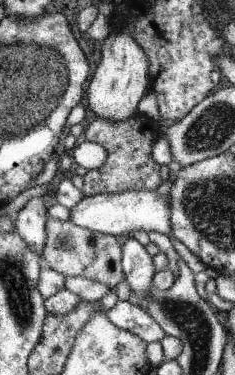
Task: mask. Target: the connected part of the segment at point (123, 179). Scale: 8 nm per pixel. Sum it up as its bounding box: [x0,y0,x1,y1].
[82,115,163,196]

